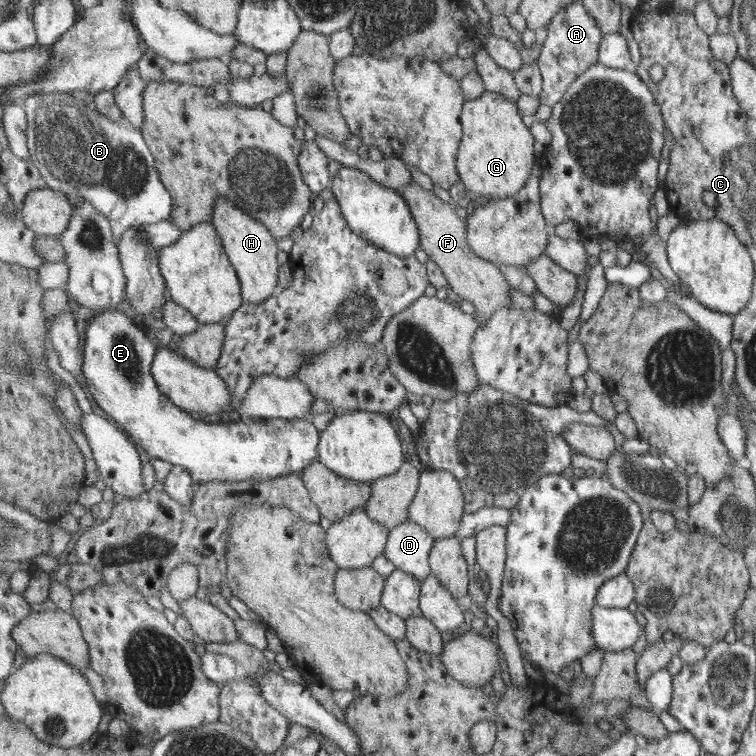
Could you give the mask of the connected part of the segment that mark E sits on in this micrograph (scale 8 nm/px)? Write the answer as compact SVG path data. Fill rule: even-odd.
M117 309L101 311L86 326L83 372L87 378L88 390L99 408L123 426L130 438L140 444L152 458L182 466L191 473L192 479L198 484L229 480L259 482L285 474L302 474L303 470L318 458L321 434L310 417L293 420L224 418L215 424L209 419L195 420L189 411L175 405L161 392L151 371L160 346L152 335L145 334L139 327L138 320L131 320L125 312Z

